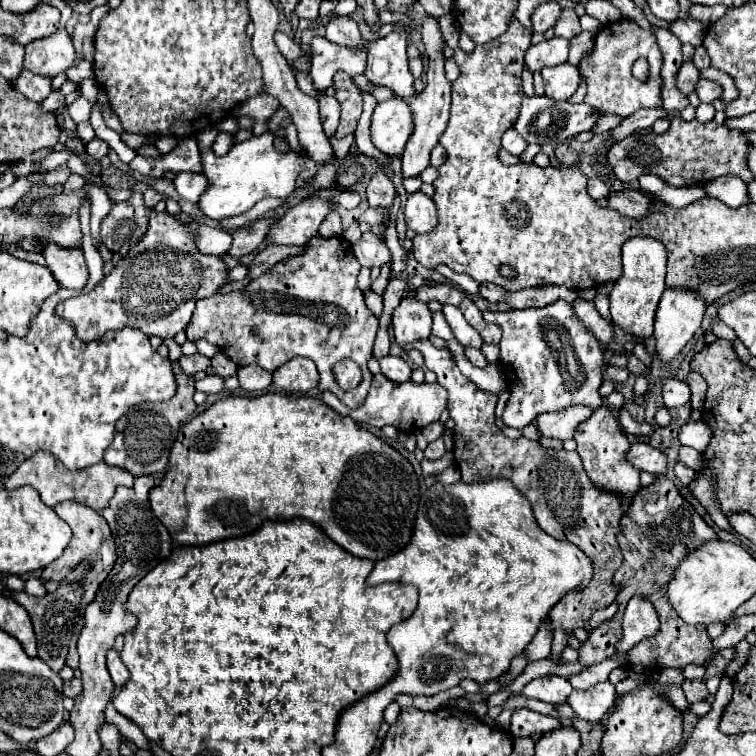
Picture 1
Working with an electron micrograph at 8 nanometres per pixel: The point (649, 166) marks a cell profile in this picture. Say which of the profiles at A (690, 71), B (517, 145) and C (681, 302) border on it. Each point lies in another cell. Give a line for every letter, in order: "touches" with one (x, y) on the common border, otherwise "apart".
A: touches (675, 82)
B: apart
C: apart

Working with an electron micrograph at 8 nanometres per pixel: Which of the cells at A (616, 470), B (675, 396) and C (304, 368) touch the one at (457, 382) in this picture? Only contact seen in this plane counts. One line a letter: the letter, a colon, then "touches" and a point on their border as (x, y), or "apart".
A: touches (596, 485)
B: apart
C: apart

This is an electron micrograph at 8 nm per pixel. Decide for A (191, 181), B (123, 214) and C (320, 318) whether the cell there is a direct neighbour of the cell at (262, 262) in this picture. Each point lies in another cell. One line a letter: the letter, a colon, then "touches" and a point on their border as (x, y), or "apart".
A: apart
B: apart
C: touches (276, 263)

